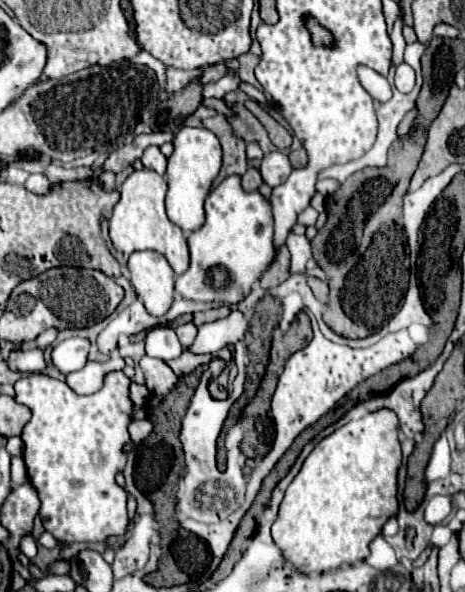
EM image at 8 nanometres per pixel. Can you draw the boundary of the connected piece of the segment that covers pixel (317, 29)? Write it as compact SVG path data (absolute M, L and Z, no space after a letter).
M308 19L308 27L310 27L310 33L312 33L312 41L314 41L316 45L326 45L326 43L332 43L332 35L330 35L324 27L320 27L316 21Z

